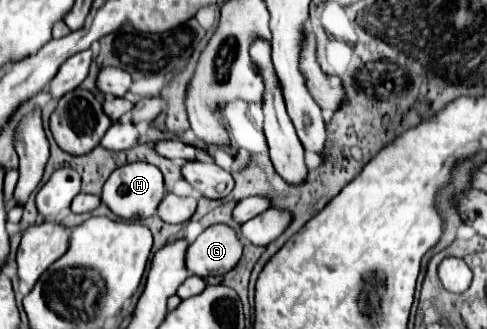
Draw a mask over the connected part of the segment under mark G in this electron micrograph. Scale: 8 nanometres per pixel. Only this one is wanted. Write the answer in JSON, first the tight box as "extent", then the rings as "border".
{"extent":[186,223,242,275],"border":[[[224,223],[210,225],[186,253],[186,267],[194,275],[224,275],[228,273],[242,255],[242,241],[238,233]]]}

